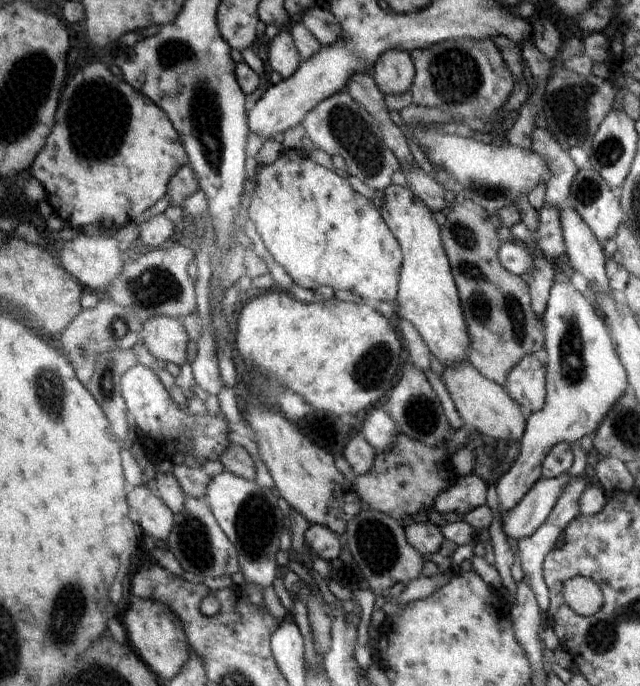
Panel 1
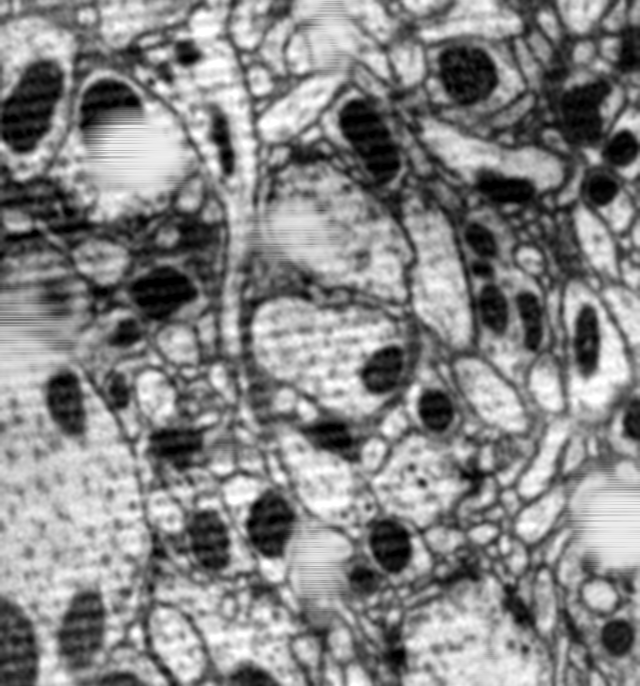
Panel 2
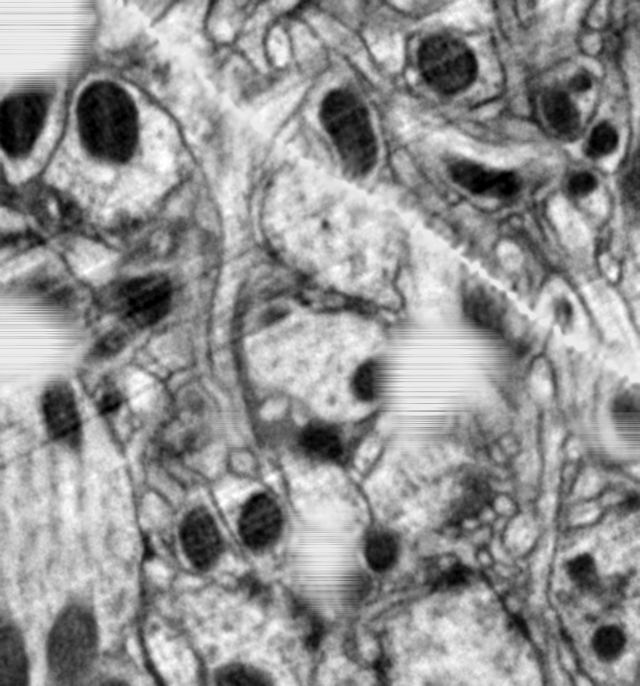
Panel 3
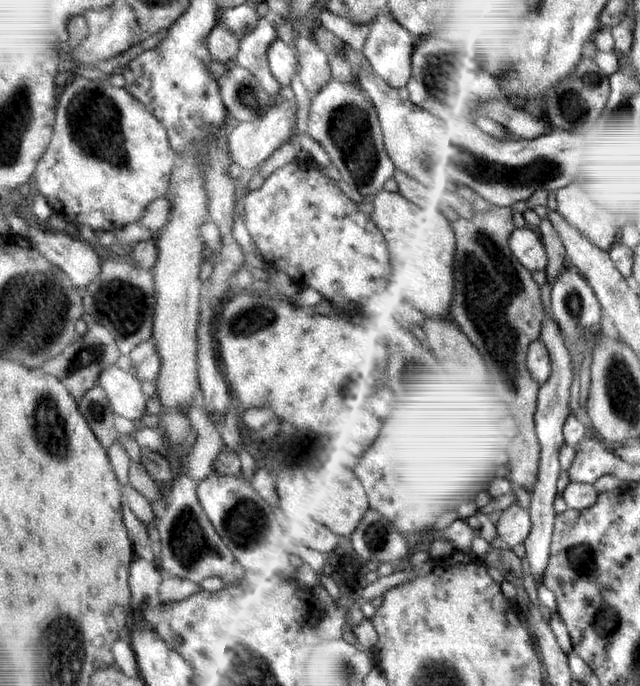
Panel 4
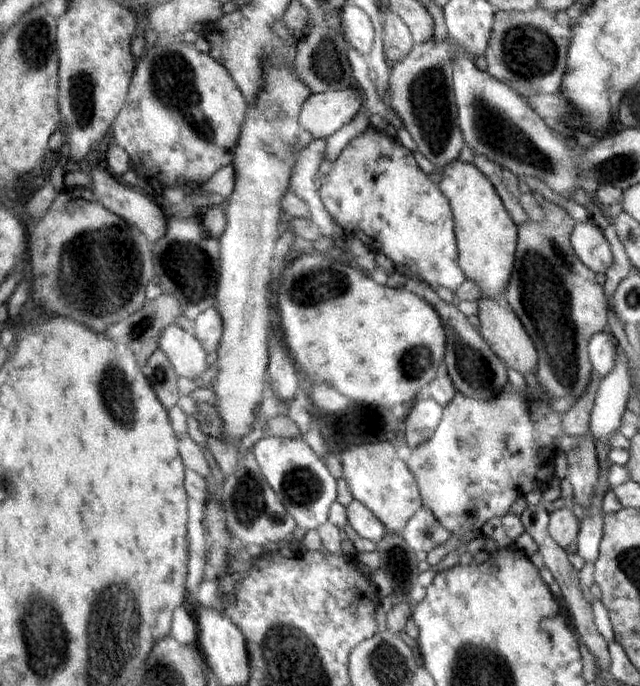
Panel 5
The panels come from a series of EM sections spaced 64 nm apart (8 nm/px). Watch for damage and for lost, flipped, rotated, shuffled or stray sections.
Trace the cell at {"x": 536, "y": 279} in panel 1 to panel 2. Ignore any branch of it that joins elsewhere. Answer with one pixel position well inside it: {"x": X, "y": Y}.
{"x": 554, "y": 297}

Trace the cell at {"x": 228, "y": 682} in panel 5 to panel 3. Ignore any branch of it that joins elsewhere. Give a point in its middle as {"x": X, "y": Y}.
{"x": 178, "y": 664}

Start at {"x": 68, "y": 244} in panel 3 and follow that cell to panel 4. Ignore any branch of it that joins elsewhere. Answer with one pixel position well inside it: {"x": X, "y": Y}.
{"x": 83, "y": 265}

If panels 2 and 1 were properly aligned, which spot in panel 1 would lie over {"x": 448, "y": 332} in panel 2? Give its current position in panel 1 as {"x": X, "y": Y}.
{"x": 434, "y": 331}

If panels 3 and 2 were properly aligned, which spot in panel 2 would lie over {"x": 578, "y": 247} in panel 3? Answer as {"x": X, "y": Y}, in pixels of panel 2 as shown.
{"x": 600, "y": 253}

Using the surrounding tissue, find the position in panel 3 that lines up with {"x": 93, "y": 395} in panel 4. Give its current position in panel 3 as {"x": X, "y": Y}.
{"x": 105, "y": 391}

